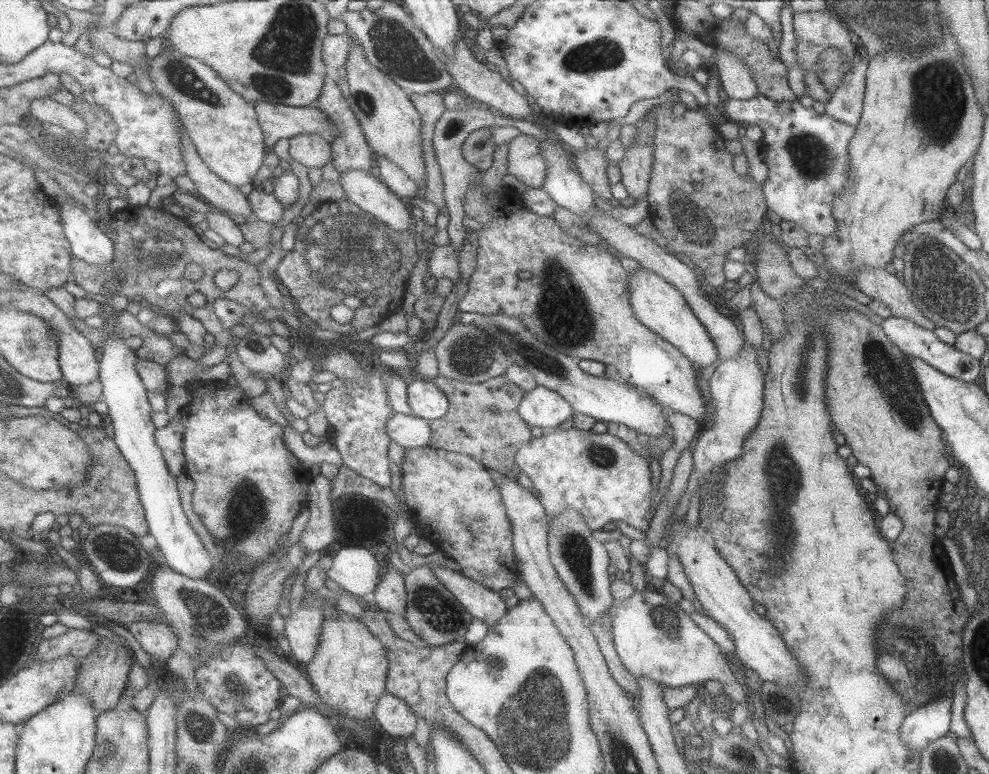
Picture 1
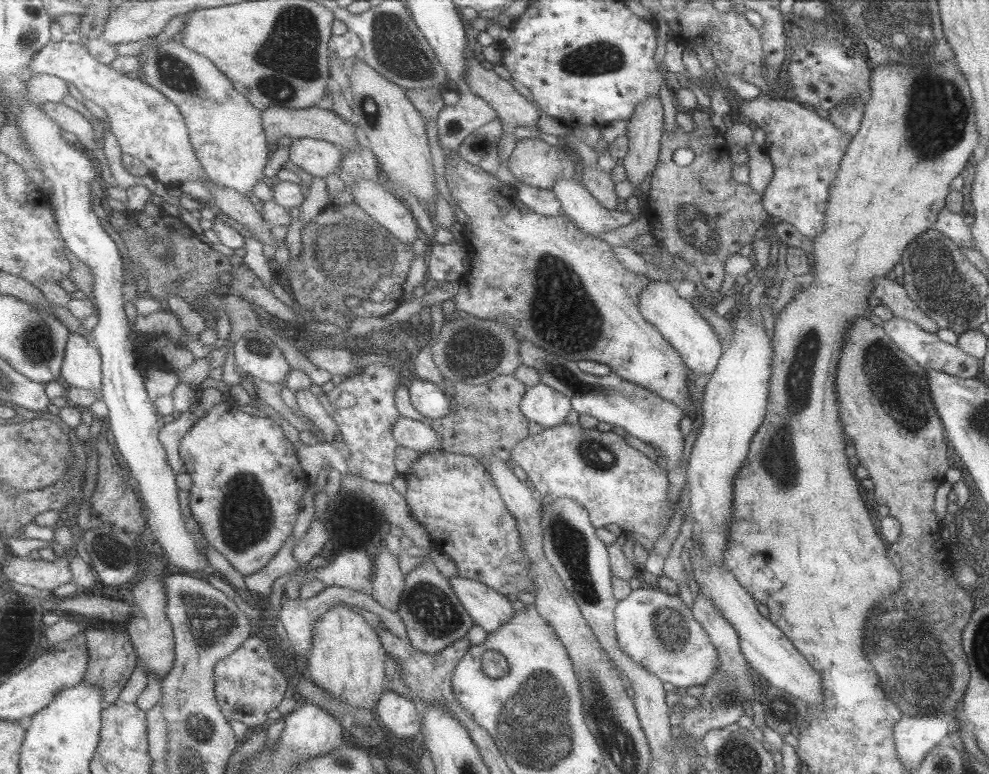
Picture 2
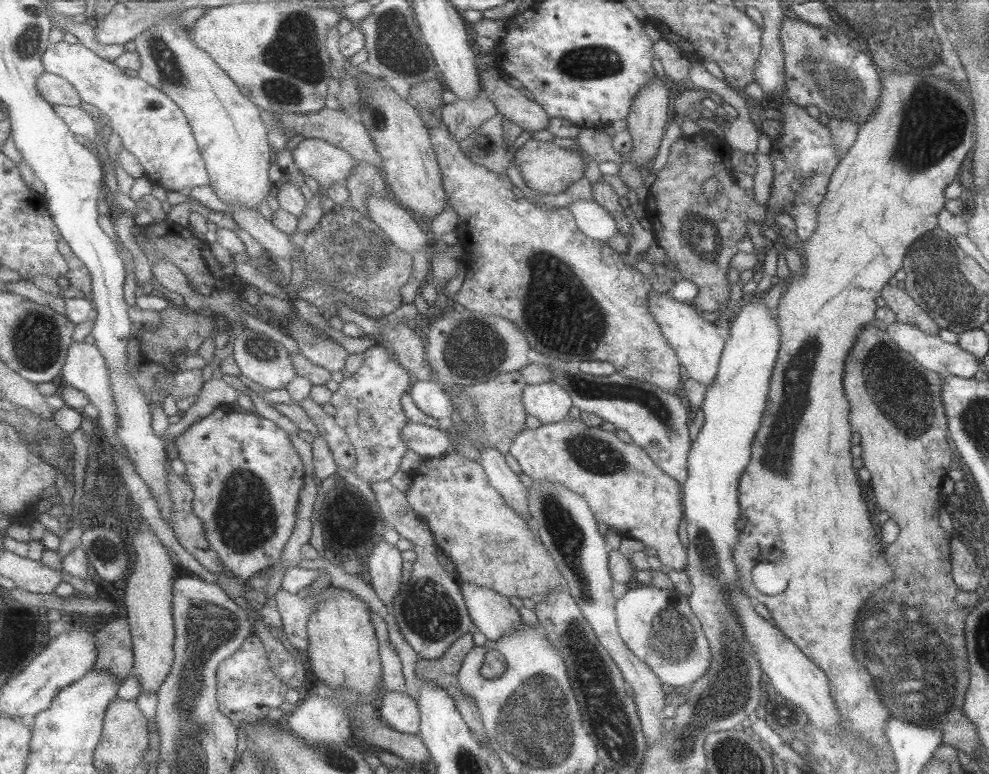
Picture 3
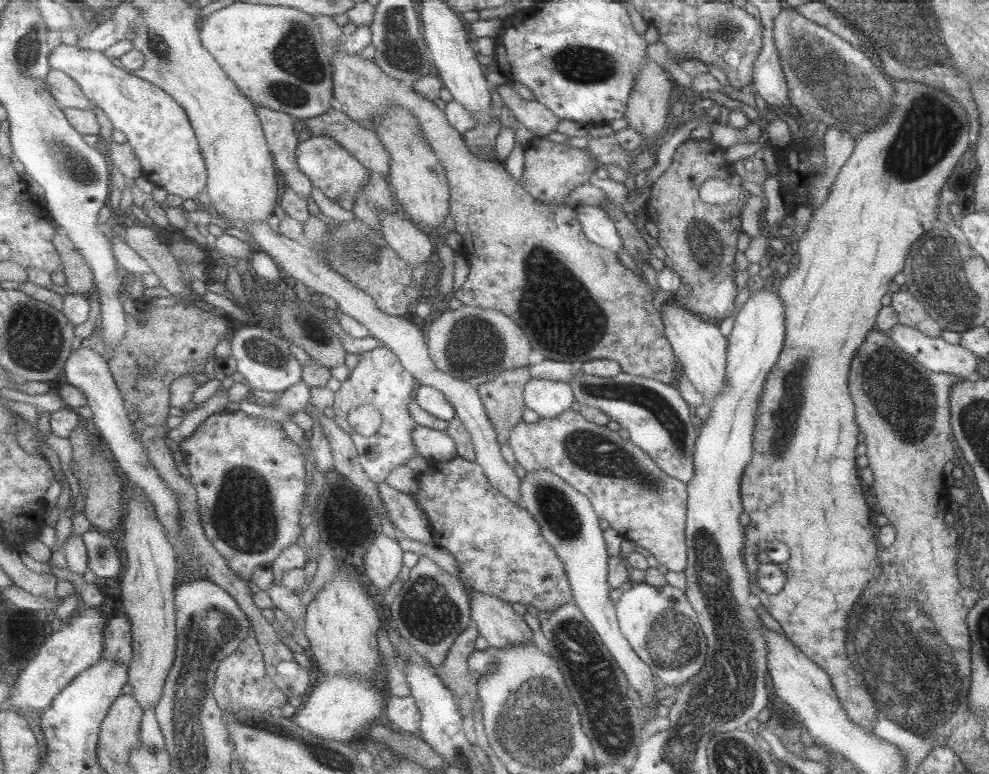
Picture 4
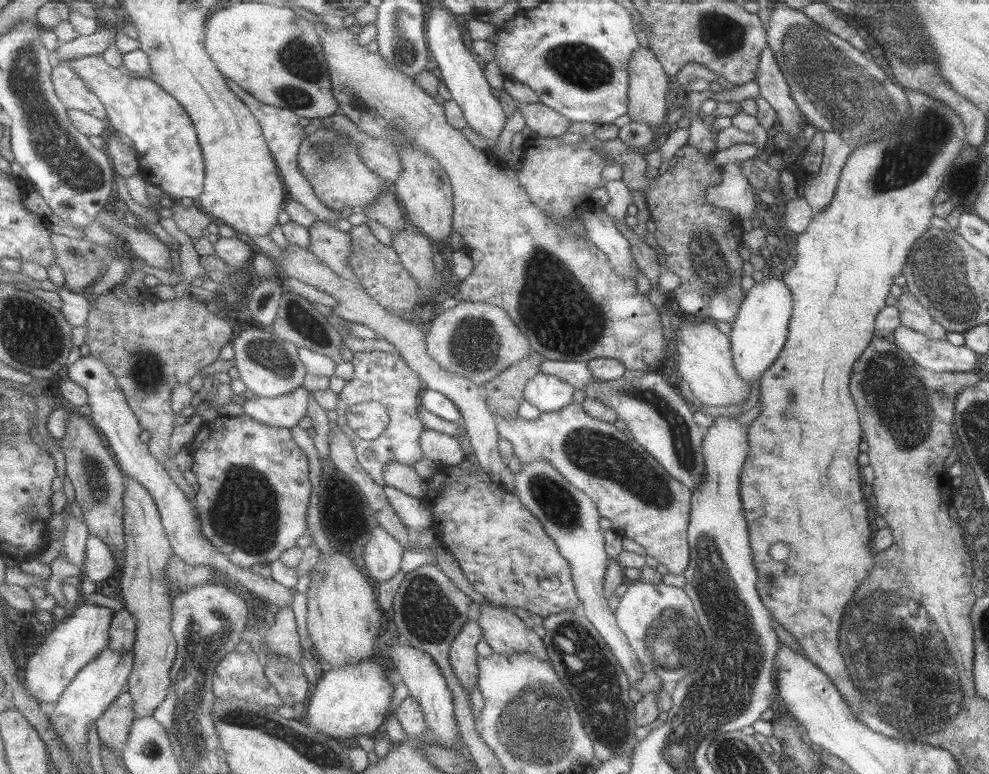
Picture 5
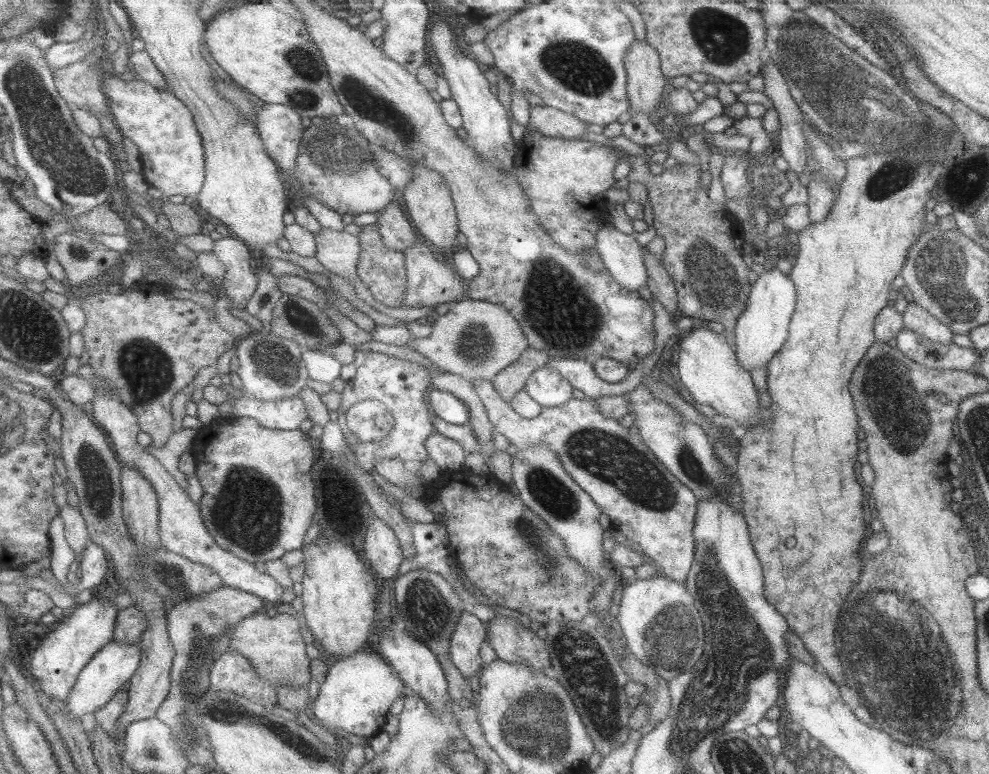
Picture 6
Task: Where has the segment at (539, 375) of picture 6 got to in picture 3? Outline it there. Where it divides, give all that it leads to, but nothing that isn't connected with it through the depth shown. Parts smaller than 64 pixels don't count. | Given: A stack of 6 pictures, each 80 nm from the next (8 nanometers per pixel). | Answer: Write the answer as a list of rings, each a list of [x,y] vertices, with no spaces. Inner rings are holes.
[[[550,380],[543,384],[529,384],[524,390],[524,404],[529,415],[540,418],[545,424],[553,424],[569,417],[572,399],[565,388]]]

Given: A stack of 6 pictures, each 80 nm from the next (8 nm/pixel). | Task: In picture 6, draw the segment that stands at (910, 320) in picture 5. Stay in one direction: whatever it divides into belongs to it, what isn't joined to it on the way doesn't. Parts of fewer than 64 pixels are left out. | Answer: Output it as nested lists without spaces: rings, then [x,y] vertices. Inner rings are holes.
[[[908,302],[900,316],[902,317],[901,326],[916,332],[931,342],[939,345],[953,343],[951,340],[953,332],[914,302]]]

